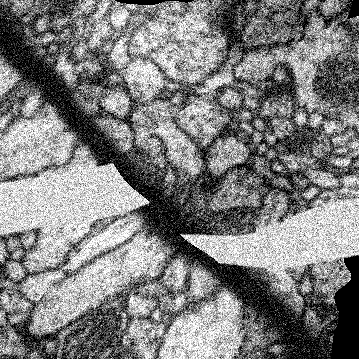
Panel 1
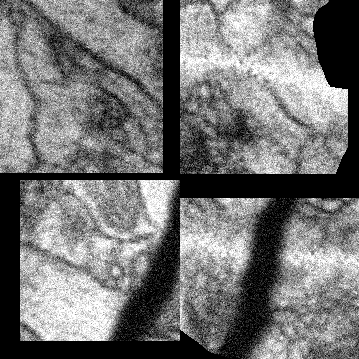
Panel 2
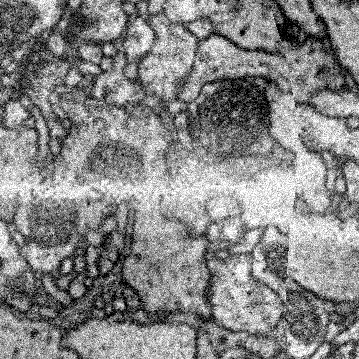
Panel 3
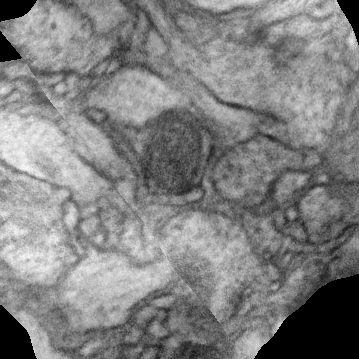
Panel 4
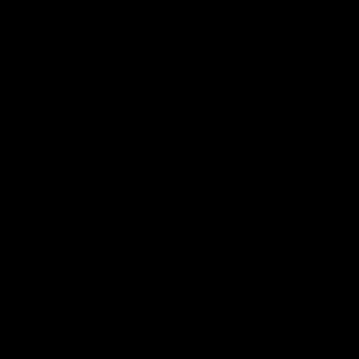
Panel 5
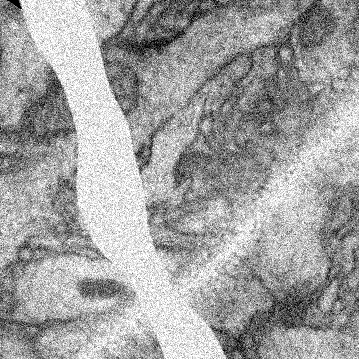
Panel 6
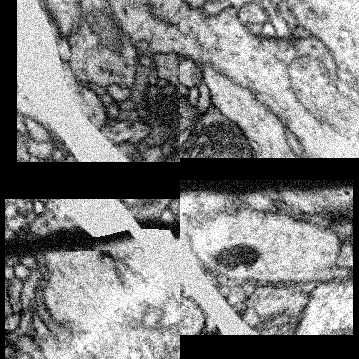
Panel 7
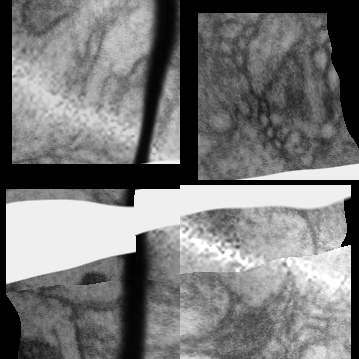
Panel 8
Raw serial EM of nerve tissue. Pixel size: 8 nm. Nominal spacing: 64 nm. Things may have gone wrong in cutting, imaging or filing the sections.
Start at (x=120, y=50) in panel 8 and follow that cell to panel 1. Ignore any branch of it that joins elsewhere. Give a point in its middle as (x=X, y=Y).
(x=58, y=239)

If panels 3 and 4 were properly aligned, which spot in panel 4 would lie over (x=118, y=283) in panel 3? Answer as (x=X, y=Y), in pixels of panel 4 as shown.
(x=104, y=338)

